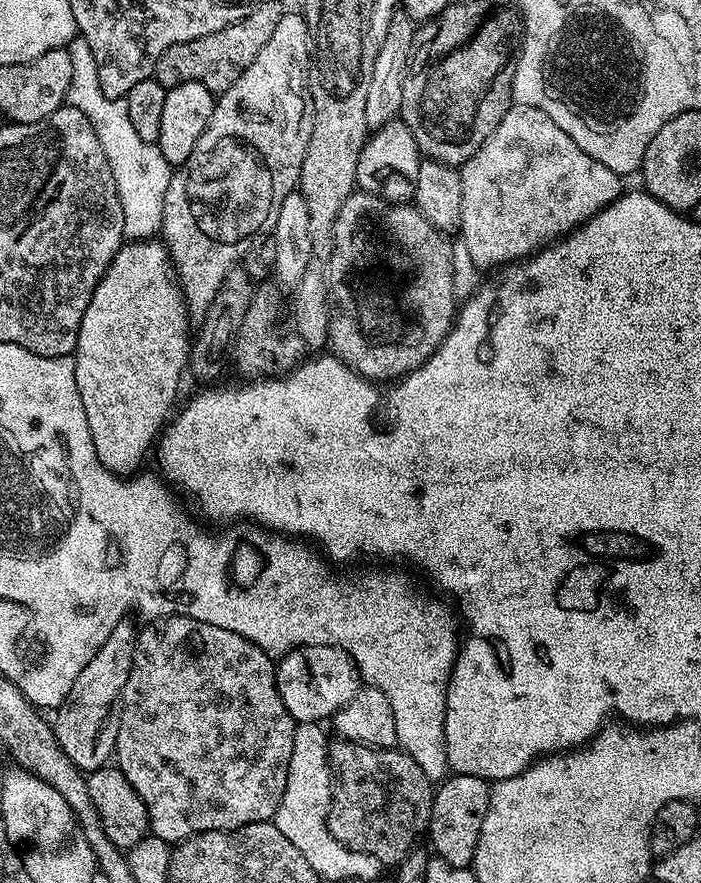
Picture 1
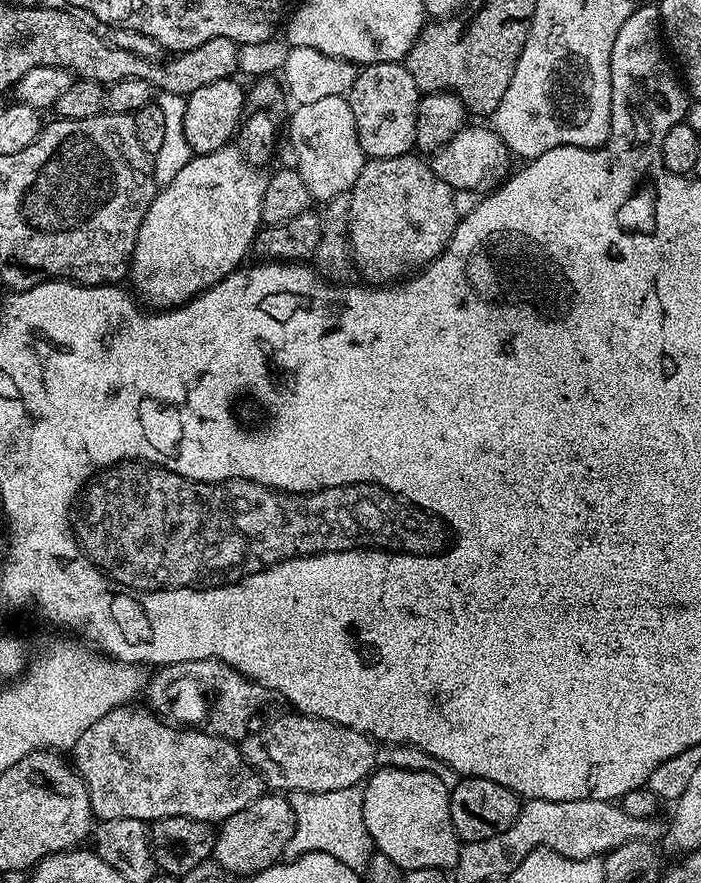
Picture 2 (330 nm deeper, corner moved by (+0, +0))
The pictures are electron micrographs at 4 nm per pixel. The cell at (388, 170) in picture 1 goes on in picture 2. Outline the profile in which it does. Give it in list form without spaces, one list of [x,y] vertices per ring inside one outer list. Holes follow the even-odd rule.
[[[378,62],[363,65],[357,71],[353,86],[347,92],[350,110],[357,126],[358,142],[365,157],[371,159],[398,158],[409,155],[416,146],[416,123],[421,91],[410,70],[402,62]]]

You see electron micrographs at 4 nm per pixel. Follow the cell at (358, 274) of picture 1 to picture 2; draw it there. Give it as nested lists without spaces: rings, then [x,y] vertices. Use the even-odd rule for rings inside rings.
[[[416,154],[367,159],[350,195],[350,260],[355,271],[357,268],[372,286],[395,284],[424,269],[442,254],[458,223],[454,189],[442,182],[431,165]]]

